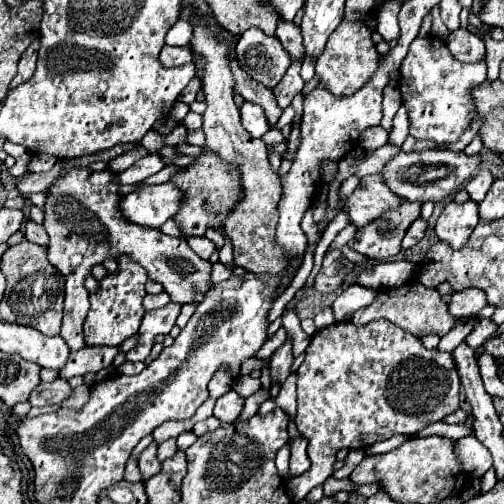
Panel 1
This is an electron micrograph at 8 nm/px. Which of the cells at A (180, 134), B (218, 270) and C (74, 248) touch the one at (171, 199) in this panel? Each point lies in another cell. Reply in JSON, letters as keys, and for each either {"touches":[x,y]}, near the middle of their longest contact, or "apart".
{"A":"apart","B":"apart","C":{"touches":[130,221]}}

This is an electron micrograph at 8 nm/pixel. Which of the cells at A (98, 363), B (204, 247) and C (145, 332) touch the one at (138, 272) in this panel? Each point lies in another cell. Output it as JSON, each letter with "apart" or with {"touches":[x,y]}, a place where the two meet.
{"A":{"touches":[102,345]},"B":"apart","C":{"touches":[140,323]}}

